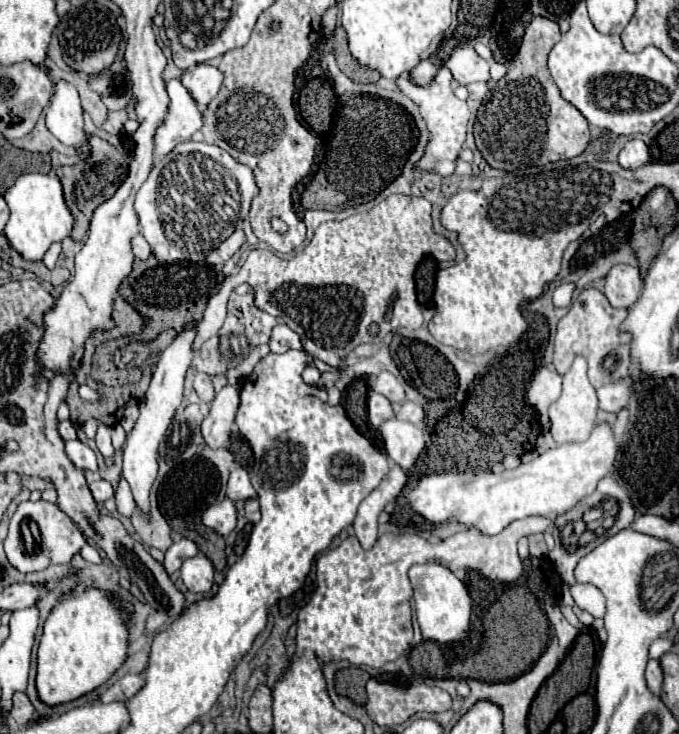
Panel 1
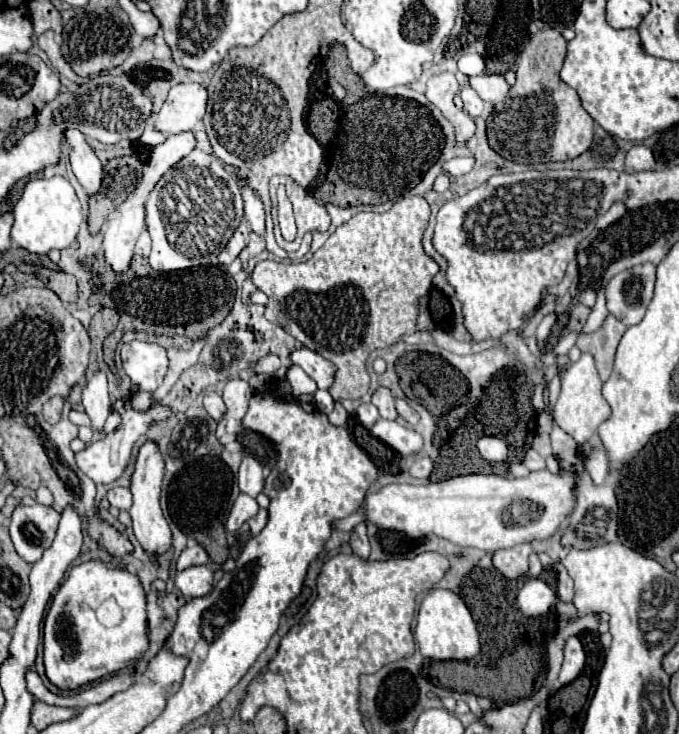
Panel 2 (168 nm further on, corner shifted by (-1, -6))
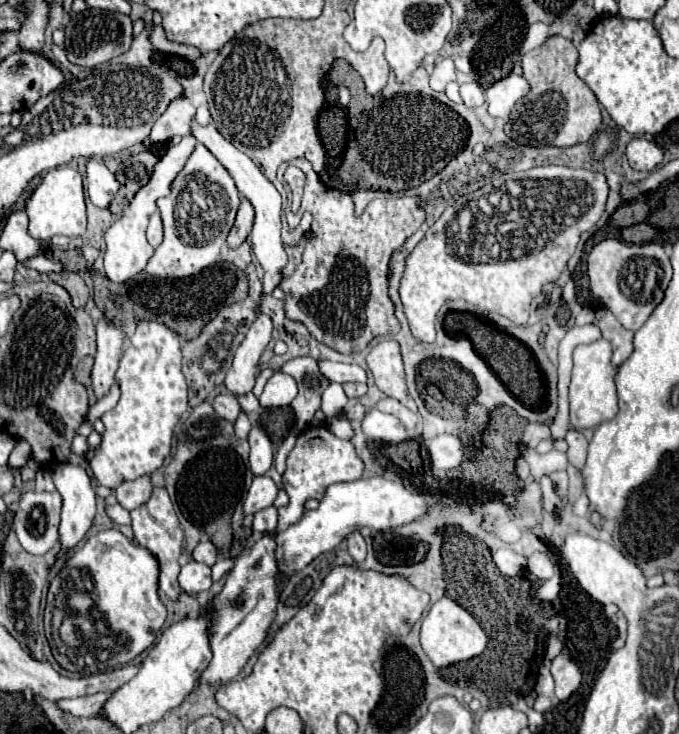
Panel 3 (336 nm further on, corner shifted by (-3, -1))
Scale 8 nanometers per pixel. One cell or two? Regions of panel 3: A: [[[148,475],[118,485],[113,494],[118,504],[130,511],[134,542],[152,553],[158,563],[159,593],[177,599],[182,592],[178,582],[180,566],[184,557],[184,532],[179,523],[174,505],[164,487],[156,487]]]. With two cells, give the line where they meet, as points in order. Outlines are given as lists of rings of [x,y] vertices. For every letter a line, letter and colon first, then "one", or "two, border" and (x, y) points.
A: two, border (154, 486), (149, 497), (130, 511)

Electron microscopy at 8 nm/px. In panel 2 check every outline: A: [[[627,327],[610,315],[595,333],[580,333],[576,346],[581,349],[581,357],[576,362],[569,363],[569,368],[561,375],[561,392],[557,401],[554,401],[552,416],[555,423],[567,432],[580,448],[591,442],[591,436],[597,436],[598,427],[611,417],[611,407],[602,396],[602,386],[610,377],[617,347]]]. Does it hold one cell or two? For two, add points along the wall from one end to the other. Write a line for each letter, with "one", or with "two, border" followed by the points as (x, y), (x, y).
A: two, border (581, 353), (586, 351), (594, 358), (597, 373), (603, 383)

